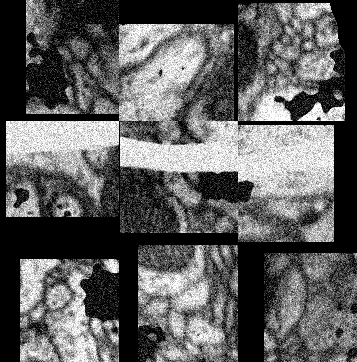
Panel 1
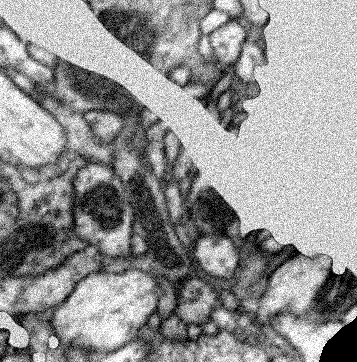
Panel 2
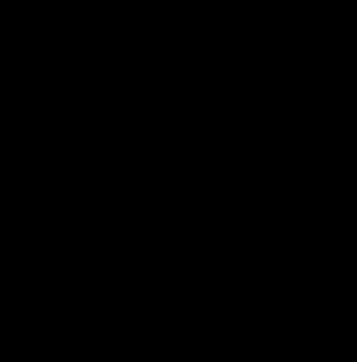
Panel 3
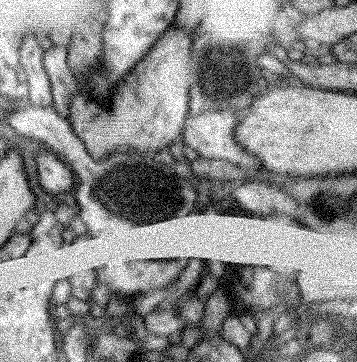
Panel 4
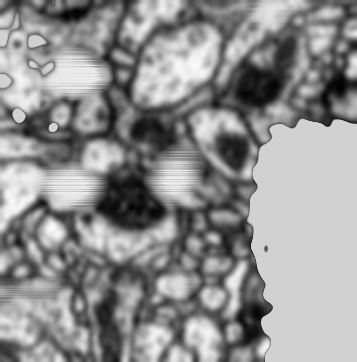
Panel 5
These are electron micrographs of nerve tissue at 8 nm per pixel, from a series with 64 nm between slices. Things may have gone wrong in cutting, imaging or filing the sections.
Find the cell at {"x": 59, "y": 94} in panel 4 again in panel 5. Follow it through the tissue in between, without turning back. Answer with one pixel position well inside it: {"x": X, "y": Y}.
{"x": 92, "y": 115}

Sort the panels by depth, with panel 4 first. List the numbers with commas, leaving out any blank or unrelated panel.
4, 1, 5, 2

